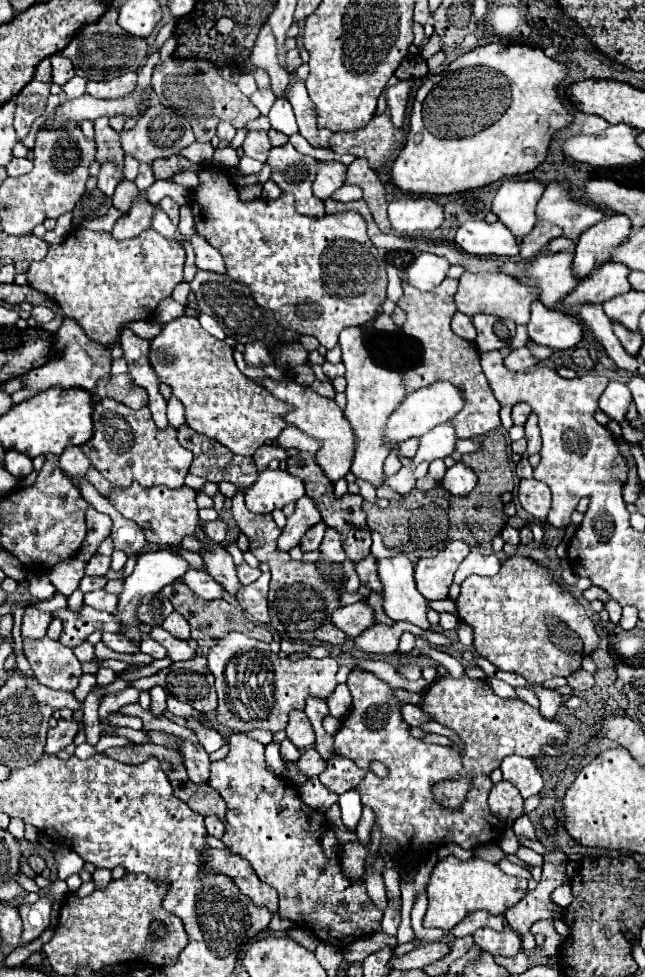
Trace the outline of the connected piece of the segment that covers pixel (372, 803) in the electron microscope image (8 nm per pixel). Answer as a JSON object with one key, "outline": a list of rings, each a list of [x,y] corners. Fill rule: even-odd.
{"outline":[[[354,667],[346,685],[352,693],[352,711],[334,735],[334,751],[352,759],[366,771],[366,777],[356,791],[362,797],[362,805],[374,811],[382,841],[396,839],[398,859],[418,863],[432,847],[438,849],[444,843],[456,843],[462,849],[494,843],[504,831],[504,825],[488,807],[488,793],[492,787],[490,777],[474,777],[472,789],[468,791],[466,803],[460,811],[440,807],[434,803],[430,787],[440,779],[458,777],[458,751],[454,747],[426,745],[420,739],[414,739],[408,731],[408,723],[404,723],[398,711],[398,699],[392,695],[392,689],[372,673]],[[374,759],[380,759],[388,767],[390,773],[386,779],[380,779],[370,771]]]}

